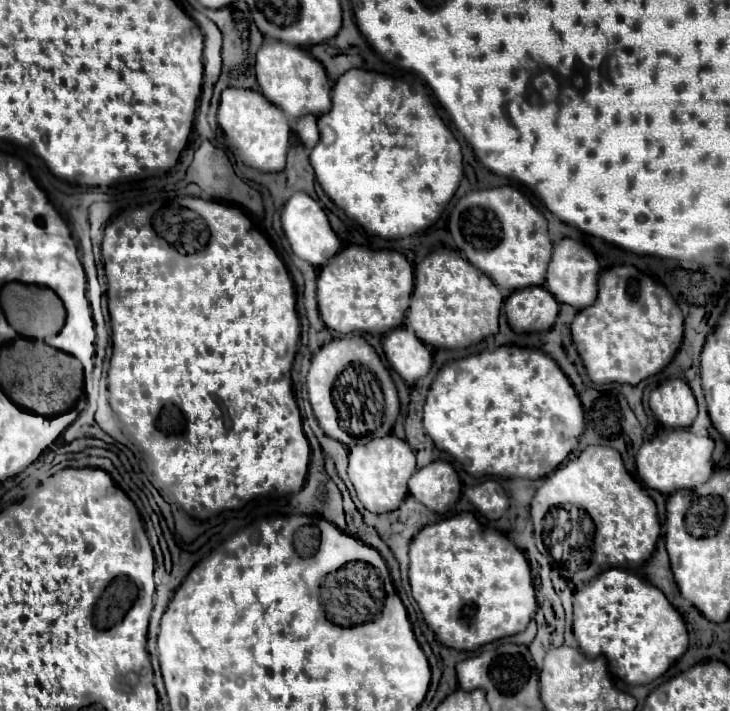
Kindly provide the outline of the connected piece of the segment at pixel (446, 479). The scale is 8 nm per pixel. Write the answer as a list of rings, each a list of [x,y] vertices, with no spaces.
[[[437,460],[411,476],[409,492],[429,510],[443,514],[461,496],[461,482],[449,462]]]

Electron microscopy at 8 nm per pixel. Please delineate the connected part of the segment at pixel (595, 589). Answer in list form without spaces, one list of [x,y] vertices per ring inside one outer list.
[[[619,568],[601,572],[595,580],[575,590],[574,595],[566,581],[563,585],[563,580],[558,580],[552,581],[552,585],[559,596],[559,602],[555,596],[553,604],[559,604],[559,608],[553,608],[553,604],[547,602],[541,607],[545,610],[543,615],[549,620],[557,610],[561,610],[557,614],[566,624],[565,612],[573,612],[573,634],[579,642],[579,648],[589,658],[605,656],[609,664],[621,672],[621,676],[627,676],[627,684],[649,684],[657,680],[677,658],[685,654],[689,642],[685,622],[681,614],[667,602],[663,592],[653,584]]]

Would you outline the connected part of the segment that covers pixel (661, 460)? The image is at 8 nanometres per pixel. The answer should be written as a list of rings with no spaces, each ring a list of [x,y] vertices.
[[[667,430],[659,432],[641,444],[637,452],[637,474],[647,488],[661,494],[673,494],[683,488],[695,488],[705,484],[713,472],[713,440],[707,436],[697,436],[691,430]]]

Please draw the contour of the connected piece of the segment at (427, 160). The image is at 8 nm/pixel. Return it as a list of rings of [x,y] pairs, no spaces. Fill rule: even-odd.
[[[349,70],[345,72],[337,82],[335,82],[335,88],[333,88],[333,106],[327,114],[319,116],[317,120],[319,124],[319,134],[321,134],[321,140],[319,144],[313,148],[311,152],[311,166],[315,170],[315,176],[321,184],[321,188],[325,190],[325,194],[337,204],[337,208],[341,208],[351,220],[359,222],[369,234],[377,234],[377,236],[383,236],[383,238],[405,238],[405,236],[411,236],[415,232],[421,232],[425,228],[429,228],[433,222],[439,220],[441,212],[445,210],[445,206],[449,204],[449,200],[453,198],[457,186],[459,186],[459,180],[463,176],[463,164],[461,164],[461,146],[459,142],[455,140],[455,136],[451,134],[451,130],[445,126],[445,122],[441,120],[441,116],[437,114],[435,106],[431,104],[429,100],[429,94],[427,94],[427,88],[423,84],[417,86],[417,90],[413,90],[413,86],[409,86],[407,82],[395,82],[395,80],[389,80],[385,78],[383,74],[377,74],[377,72],[369,72],[369,70]]]

